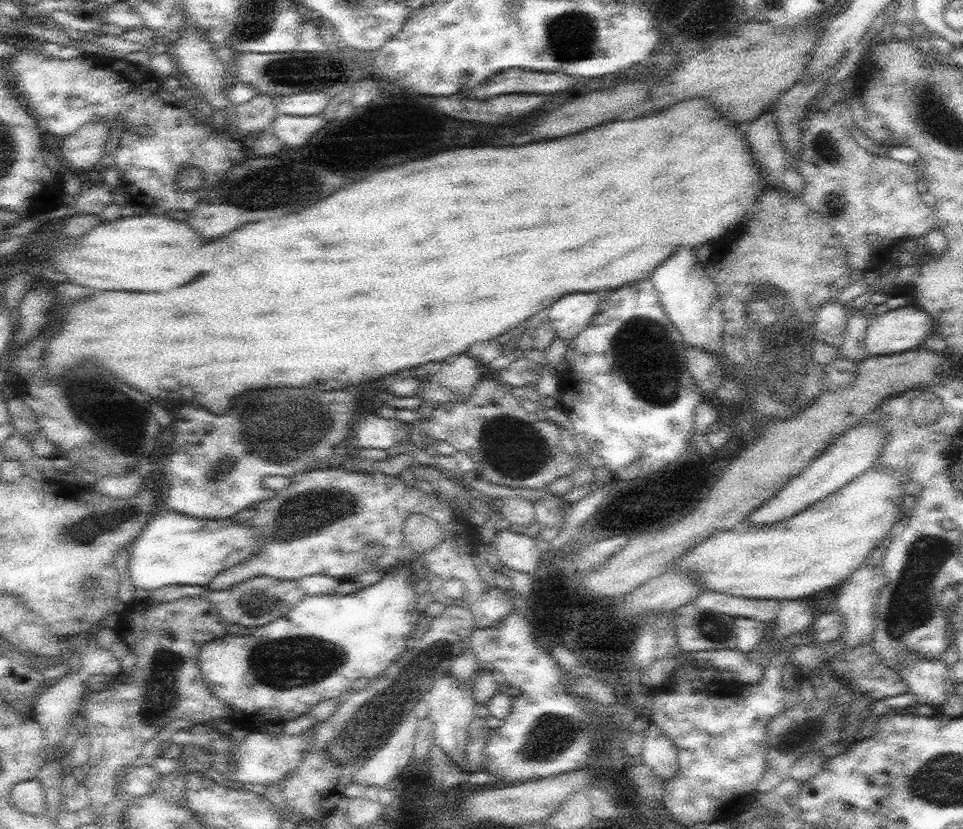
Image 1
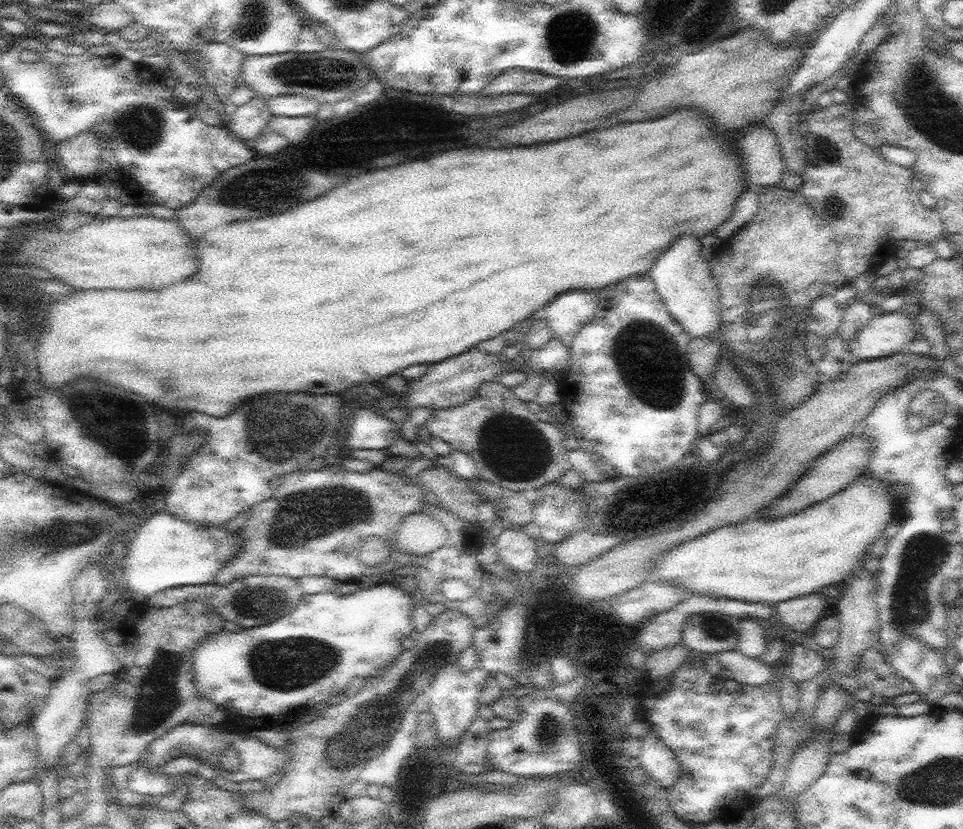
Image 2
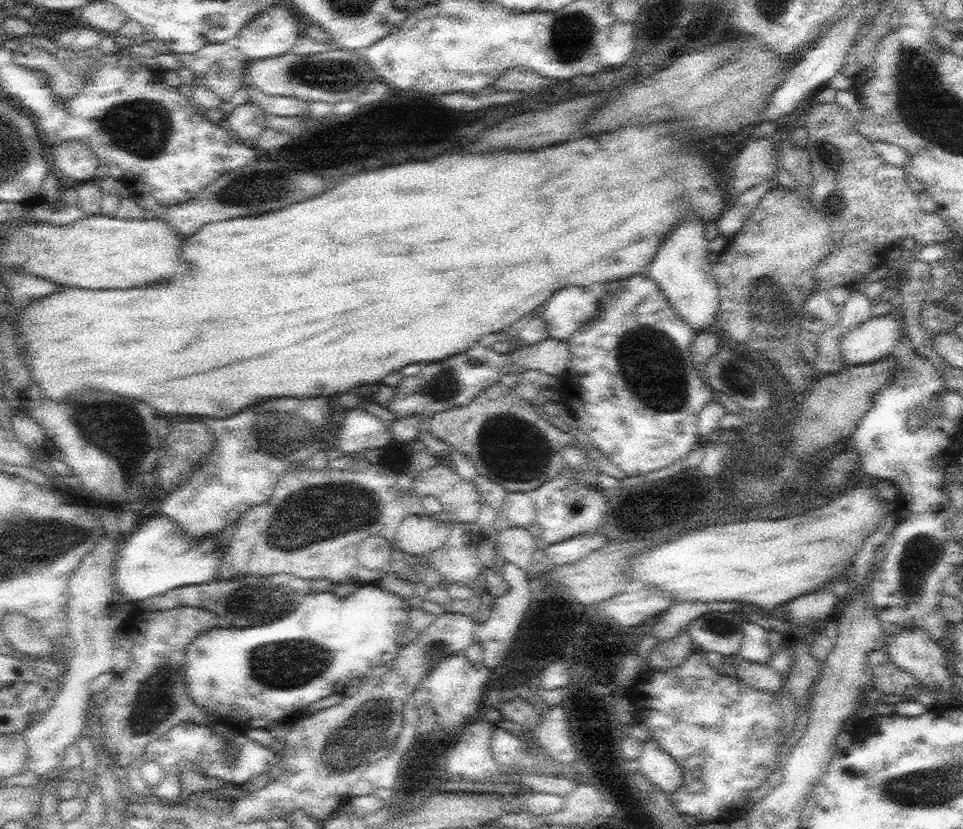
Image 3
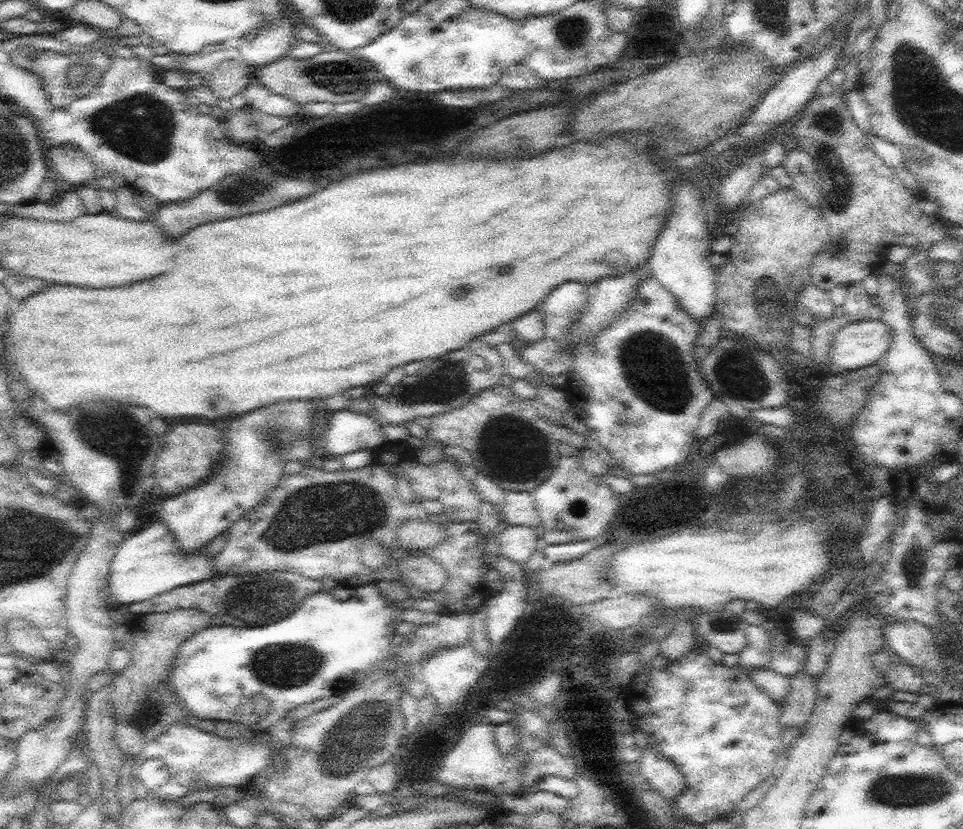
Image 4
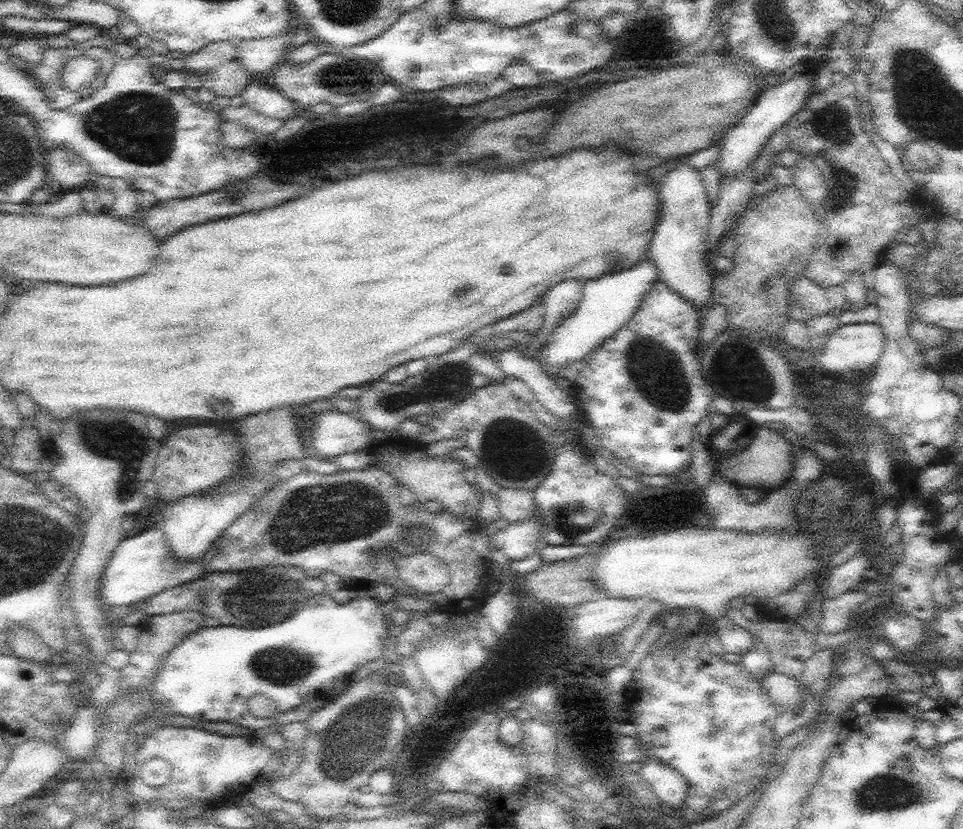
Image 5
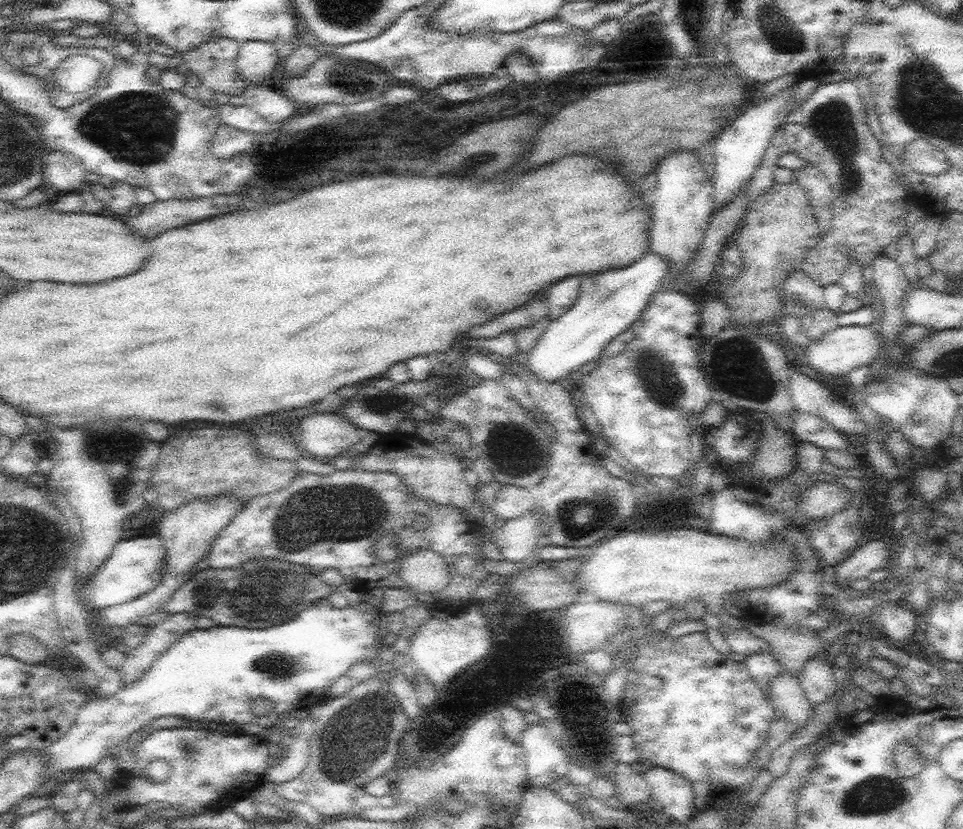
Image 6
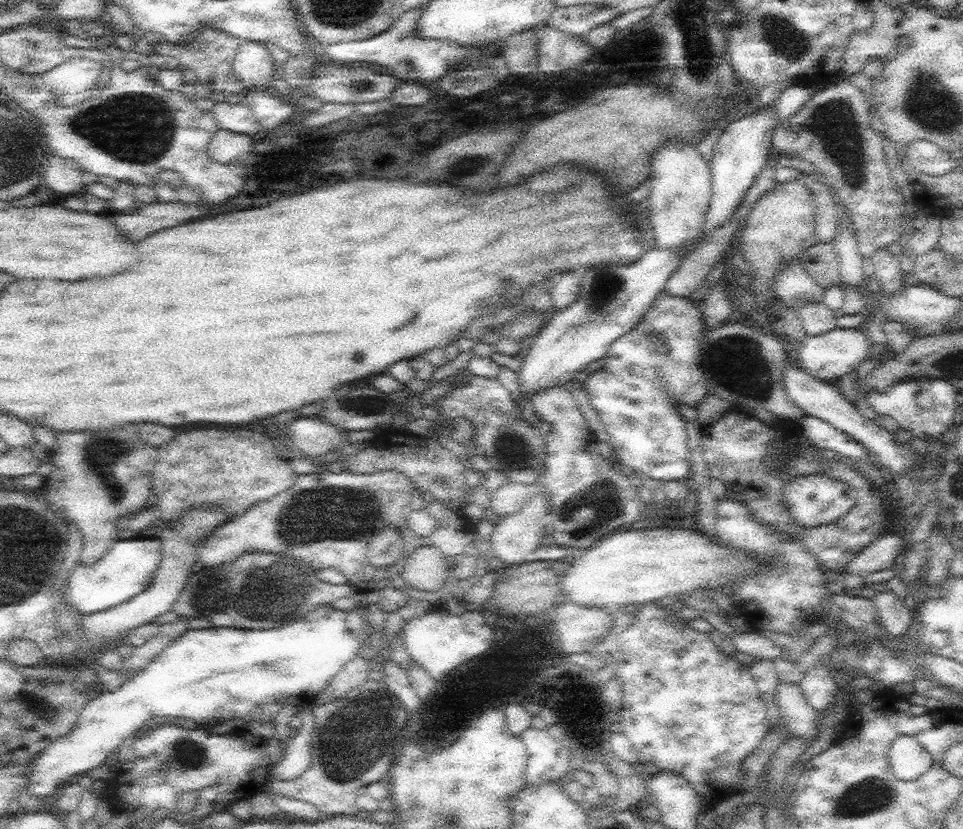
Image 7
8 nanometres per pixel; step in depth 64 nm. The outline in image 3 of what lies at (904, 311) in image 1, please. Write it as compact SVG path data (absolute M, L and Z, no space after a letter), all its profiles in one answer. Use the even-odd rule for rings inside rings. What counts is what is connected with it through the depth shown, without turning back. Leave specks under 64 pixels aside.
M889 316L871 318L841 336L841 358L851 366L865 366L887 358L897 346L905 328Z

